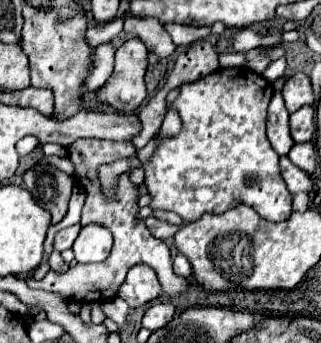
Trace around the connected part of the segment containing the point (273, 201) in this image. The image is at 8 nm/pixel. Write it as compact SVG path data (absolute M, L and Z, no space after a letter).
M236 67L236 69L218 69L212 75L206 75L194 83L180 85L180 95L170 103L174 111L178 111L182 129L174 137L160 137L160 143L156 145L152 157L142 163L138 157L134 159L122 159L102 165L100 167L100 181L104 187L106 197L112 197L116 177L128 169L140 167L144 169L144 183L148 187L148 195L152 197L150 207L152 209L166 209L178 213L184 223L192 223L200 219L204 213L220 215L228 209L236 207L238 203L250 205L258 211L258 215L266 221L286 221L292 215L292 195L286 189L286 183L282 181L280 167L278 167L278 155L274 153L268 137L266 137L266 109L270 103L274 89L272 83L268 83L262 75L250 71L248 67Z

